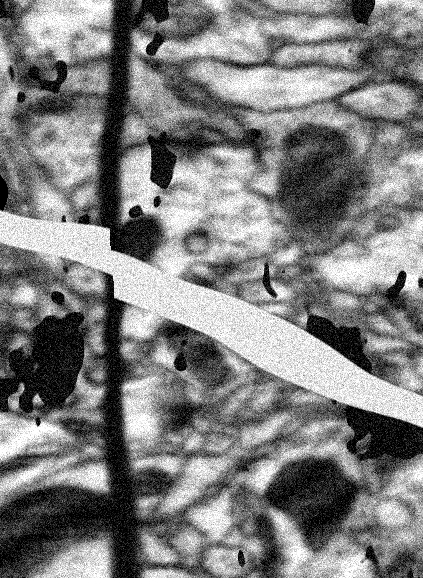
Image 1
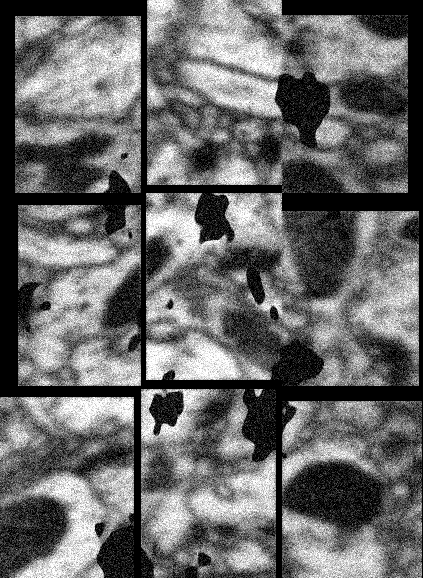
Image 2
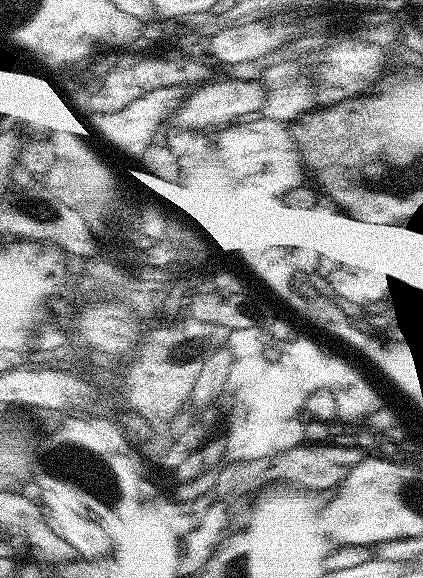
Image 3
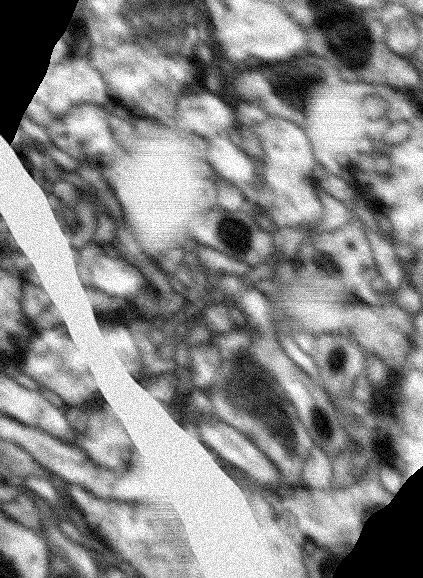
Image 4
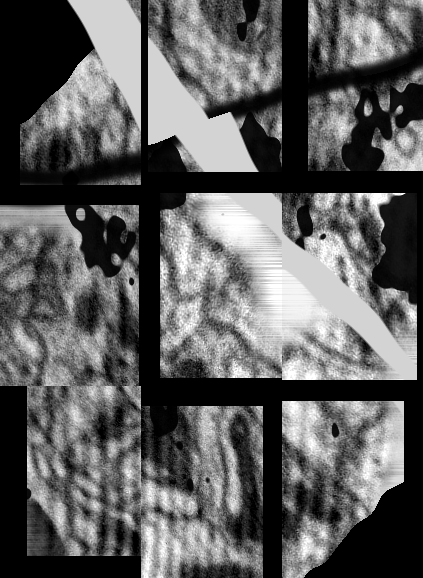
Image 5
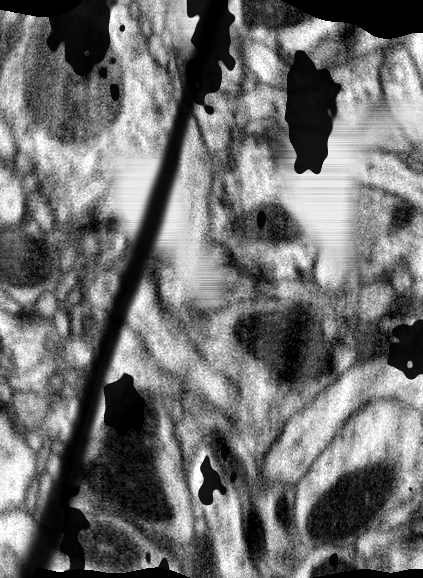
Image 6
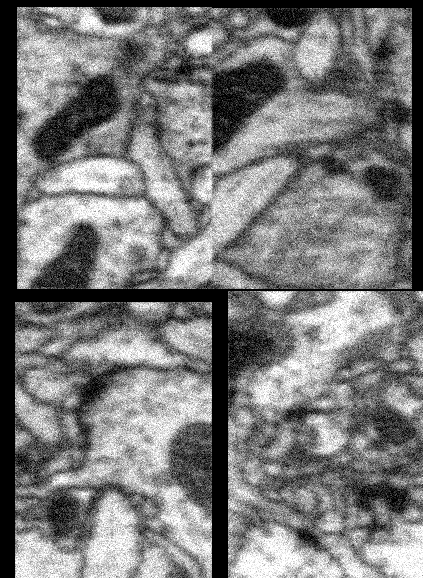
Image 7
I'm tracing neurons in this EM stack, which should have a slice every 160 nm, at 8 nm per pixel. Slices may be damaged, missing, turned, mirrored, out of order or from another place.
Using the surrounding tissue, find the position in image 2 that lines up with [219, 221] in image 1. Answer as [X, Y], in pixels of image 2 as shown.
[234, 221]

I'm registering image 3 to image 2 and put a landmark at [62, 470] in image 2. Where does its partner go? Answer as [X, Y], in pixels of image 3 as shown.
[386, 445]

